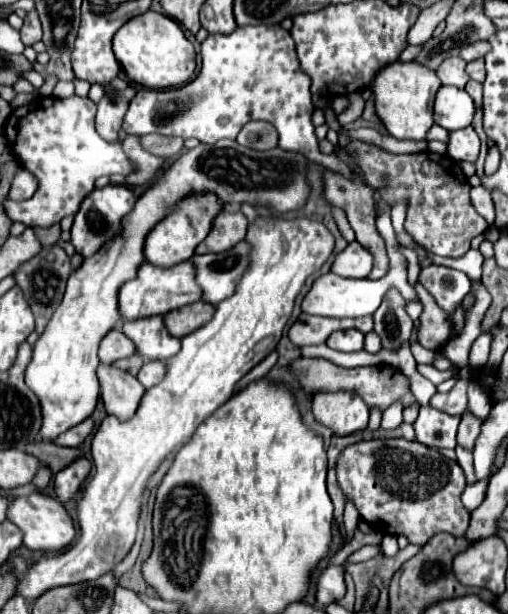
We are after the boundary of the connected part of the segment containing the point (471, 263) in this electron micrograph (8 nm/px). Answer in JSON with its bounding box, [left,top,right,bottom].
[427,250,483,282]

